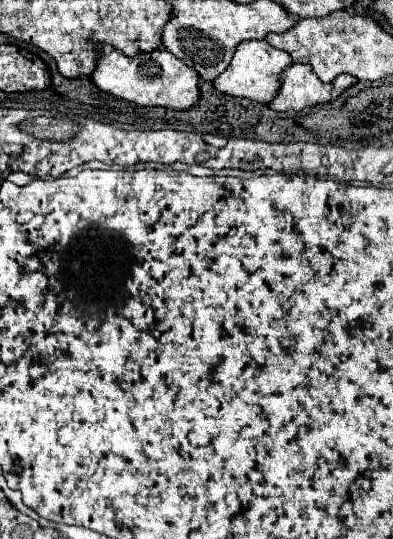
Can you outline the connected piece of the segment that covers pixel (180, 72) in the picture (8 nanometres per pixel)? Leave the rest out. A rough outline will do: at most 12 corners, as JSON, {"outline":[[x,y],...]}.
{"outline":[[154,49],[96,51],[94,85],[124,101],[190,109],[198,73]]}

